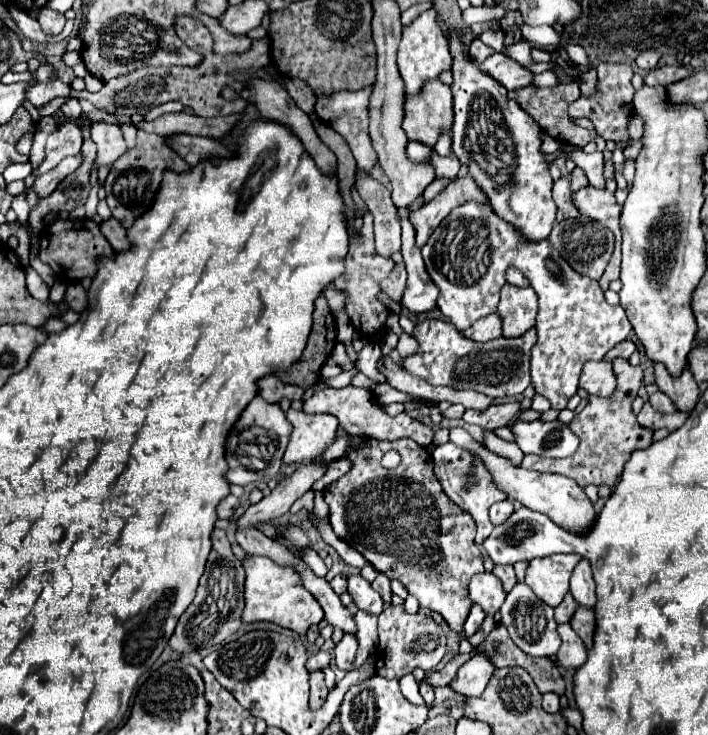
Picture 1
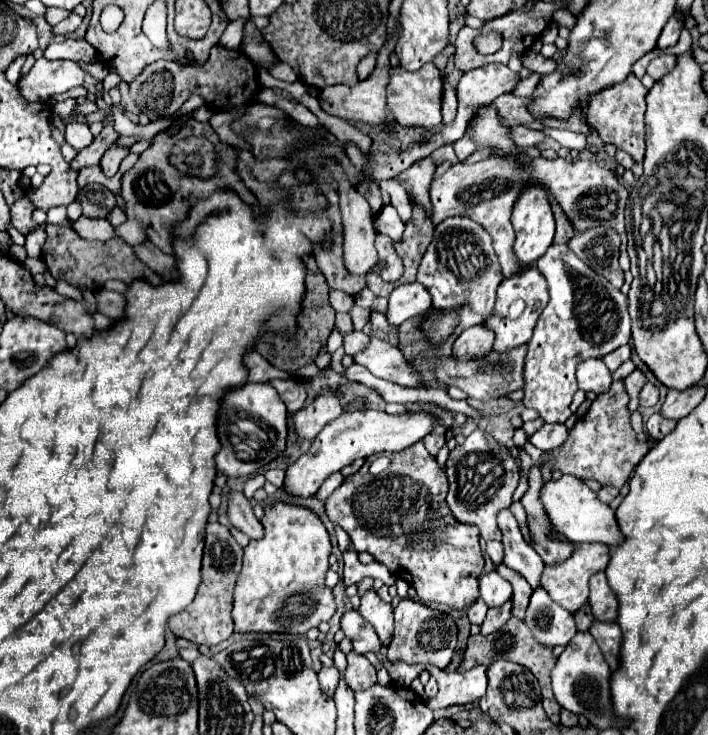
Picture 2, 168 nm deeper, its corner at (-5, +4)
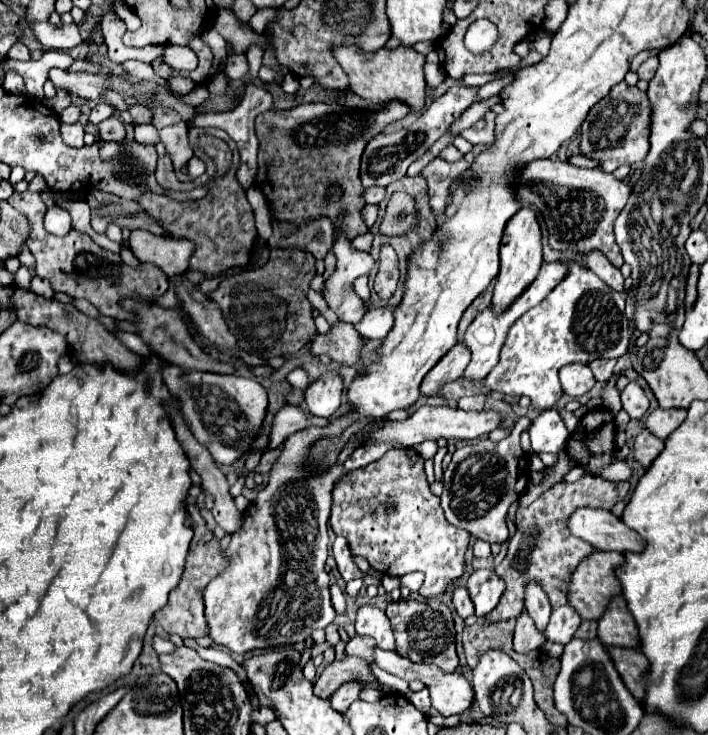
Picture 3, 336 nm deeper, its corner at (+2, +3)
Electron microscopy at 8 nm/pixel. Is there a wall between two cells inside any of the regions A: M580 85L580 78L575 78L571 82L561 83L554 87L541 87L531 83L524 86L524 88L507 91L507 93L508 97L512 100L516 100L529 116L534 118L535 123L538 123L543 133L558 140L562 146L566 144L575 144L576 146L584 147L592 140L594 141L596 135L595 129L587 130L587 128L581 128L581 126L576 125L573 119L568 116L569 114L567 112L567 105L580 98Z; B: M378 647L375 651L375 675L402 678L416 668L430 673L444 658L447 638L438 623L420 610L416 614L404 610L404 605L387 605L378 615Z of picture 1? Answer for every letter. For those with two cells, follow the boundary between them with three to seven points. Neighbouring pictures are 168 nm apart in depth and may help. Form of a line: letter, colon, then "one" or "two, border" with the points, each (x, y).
A: one
B: one

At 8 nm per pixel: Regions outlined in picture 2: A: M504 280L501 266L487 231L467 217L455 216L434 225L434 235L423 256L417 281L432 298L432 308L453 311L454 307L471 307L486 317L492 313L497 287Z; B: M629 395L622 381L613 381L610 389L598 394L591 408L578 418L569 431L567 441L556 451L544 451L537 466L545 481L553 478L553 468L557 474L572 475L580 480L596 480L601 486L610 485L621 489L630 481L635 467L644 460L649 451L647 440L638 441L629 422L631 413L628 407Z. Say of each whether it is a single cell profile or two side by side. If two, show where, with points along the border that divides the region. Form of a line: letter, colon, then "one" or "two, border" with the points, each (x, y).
A: one
B: one

